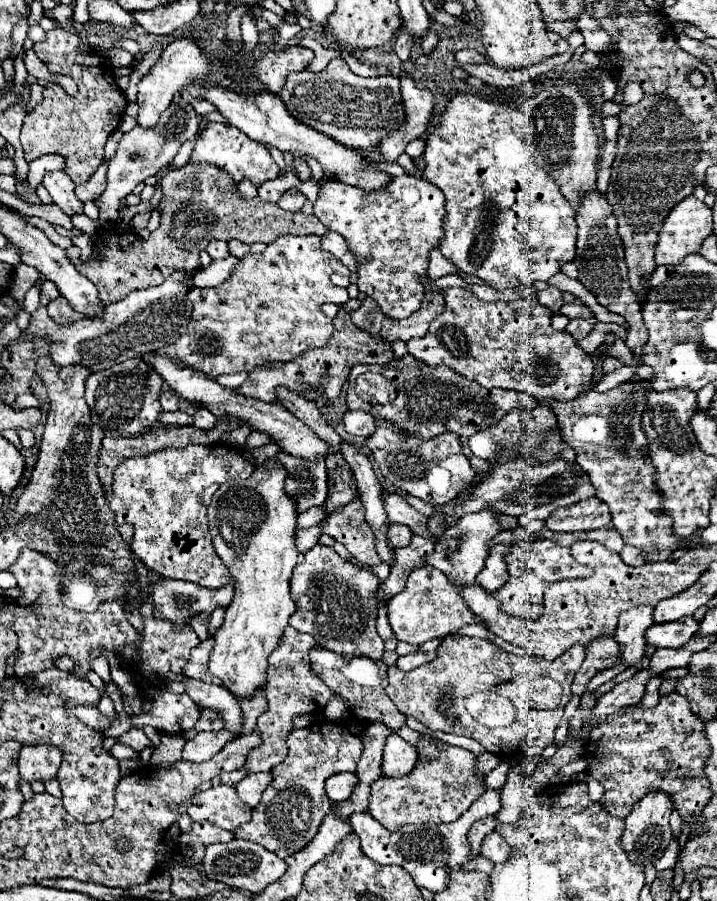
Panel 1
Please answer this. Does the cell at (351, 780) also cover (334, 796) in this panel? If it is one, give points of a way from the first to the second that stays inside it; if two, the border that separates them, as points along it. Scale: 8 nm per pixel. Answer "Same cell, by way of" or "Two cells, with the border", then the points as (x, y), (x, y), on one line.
Same cell, by way of (344, 788)

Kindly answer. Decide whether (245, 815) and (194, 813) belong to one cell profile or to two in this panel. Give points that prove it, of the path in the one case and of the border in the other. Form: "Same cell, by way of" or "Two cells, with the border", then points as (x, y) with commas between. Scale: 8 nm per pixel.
Same cell, by way of (225, 800)

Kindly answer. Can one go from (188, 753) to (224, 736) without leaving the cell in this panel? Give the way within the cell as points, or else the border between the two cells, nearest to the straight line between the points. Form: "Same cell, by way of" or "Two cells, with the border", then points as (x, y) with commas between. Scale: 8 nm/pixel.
Same cell, by way of (196, 754)

